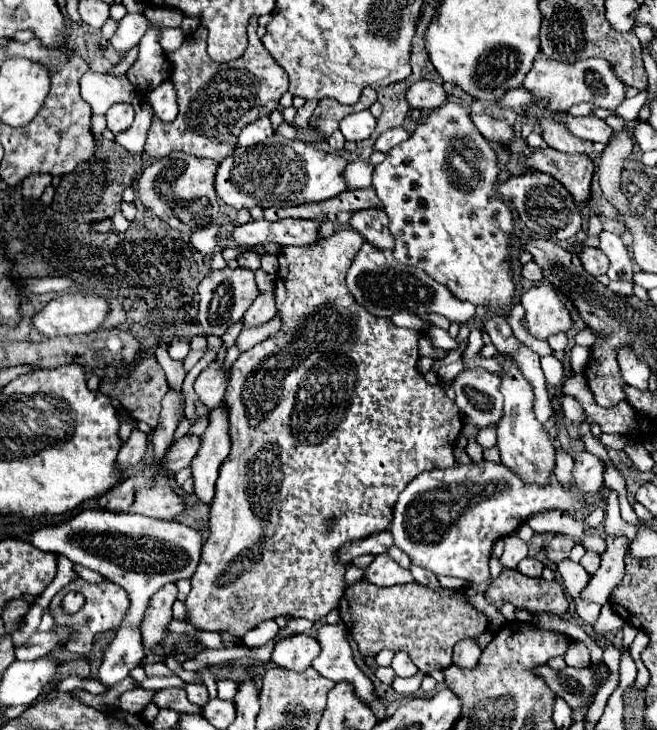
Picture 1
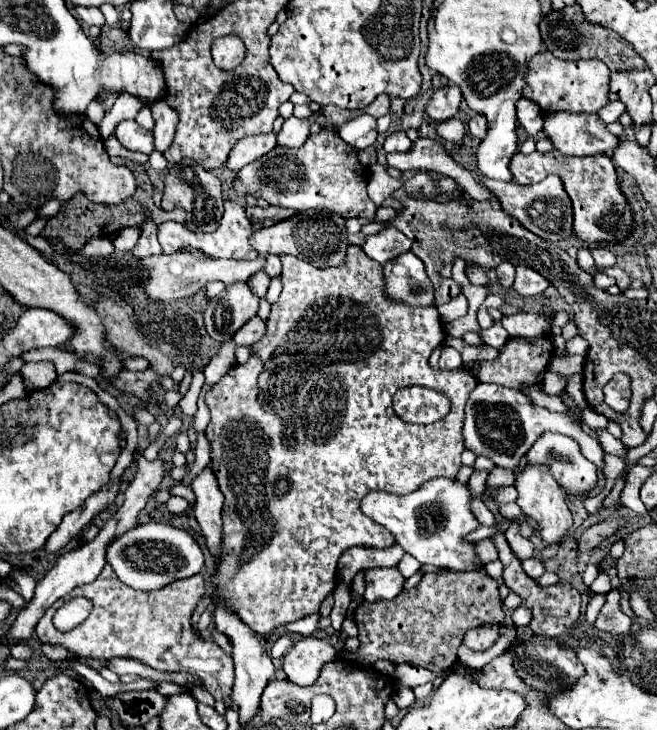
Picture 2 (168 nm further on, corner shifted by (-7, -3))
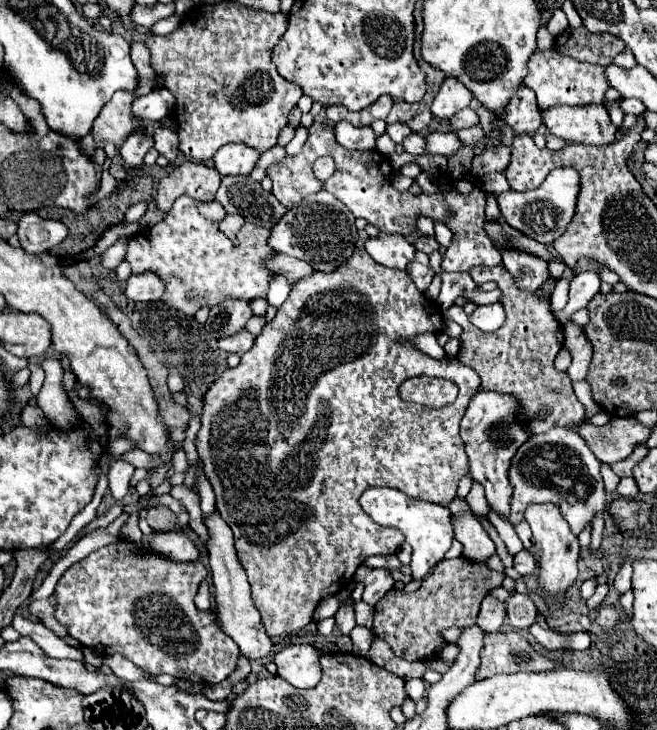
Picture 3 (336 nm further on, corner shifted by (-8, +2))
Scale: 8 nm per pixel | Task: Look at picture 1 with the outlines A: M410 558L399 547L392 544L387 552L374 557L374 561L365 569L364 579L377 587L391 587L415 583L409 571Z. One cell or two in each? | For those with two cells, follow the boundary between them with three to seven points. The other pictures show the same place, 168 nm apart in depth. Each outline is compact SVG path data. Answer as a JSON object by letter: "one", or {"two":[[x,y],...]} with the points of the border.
{"A":{"two":[[387,552],[399,564],[408,568]]}}

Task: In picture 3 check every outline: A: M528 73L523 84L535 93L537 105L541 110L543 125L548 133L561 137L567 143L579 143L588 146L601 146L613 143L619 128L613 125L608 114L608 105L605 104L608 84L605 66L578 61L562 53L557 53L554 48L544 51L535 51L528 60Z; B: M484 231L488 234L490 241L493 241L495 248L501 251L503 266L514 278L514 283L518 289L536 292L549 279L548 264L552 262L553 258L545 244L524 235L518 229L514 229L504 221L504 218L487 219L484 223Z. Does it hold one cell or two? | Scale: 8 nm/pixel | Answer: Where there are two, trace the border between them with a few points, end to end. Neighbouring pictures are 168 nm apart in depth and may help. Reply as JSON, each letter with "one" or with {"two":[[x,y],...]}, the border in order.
{"A":{"two":[[604,104],[554,105],[541,110]]},"B":{"two":[[501,251],[503,249],[524,251],[548,263]]}}

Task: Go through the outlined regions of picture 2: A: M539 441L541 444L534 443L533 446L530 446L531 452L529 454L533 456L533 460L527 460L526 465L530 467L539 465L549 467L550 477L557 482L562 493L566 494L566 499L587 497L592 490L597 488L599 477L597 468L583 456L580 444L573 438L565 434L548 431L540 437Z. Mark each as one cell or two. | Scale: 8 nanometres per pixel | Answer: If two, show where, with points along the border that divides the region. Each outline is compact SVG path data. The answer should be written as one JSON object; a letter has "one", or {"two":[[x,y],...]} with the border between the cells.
{"A":"one"}

